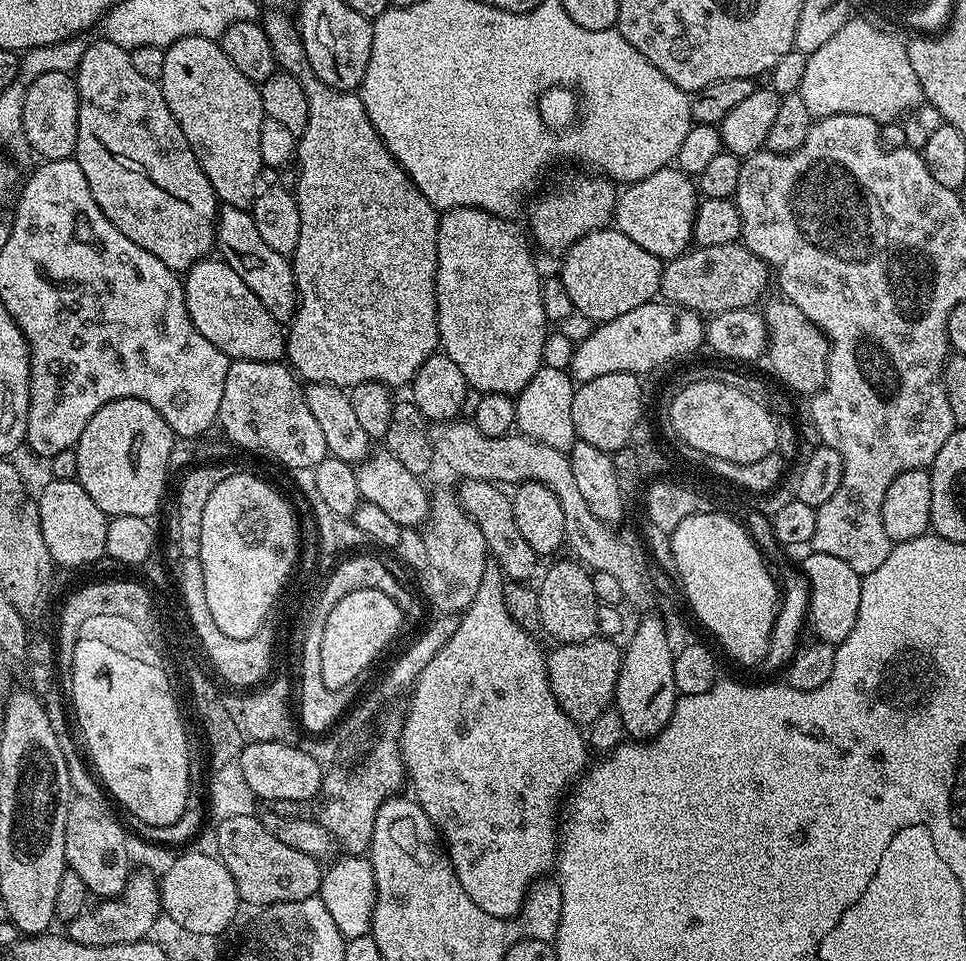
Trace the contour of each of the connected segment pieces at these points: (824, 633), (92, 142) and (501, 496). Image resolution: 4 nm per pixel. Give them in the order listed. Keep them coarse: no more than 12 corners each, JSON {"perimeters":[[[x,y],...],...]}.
{"perimeters":[[[809,551],[807,623],[827,644],[850,638],[862,577]],[[85,47],[74,158],[171,272],[213,251],[218,201],[159,83]],[[464,480],[462,503],[508,580],[531,581],[538,557],[514,522],[512,496]]]}

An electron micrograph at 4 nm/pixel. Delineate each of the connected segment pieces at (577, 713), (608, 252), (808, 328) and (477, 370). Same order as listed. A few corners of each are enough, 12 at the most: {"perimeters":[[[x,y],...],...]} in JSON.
{"perimeters":[[[608,638],[556,644],[558,706],[581,726],[613,703],[622,655]],[[615,226],[563,253],[573,309],[595,322],[657,299],[664,264]],[[798,306],[762,308],[766,361],[785,389],[828,378],[827,336]],[[480,208],[438,226],[439,347],[515,397],[550,331],[527,235]]]}

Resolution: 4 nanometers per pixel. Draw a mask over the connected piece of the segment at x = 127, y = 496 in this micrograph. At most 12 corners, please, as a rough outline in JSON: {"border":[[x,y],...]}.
{"border":[[134,398],[102,406],[76,479],[114,516],[155,517],[174,433]]}

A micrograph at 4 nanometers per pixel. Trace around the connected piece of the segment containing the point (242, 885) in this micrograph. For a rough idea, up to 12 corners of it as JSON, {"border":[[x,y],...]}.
{"border":[[259,815],[215,825],[216,856],[245,905],[319,893],[321,861]]}

